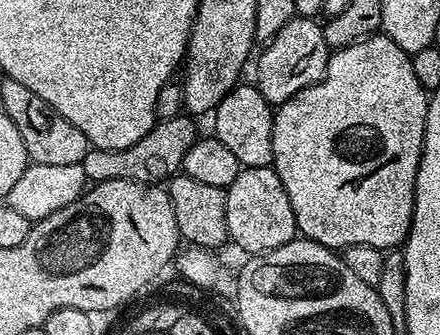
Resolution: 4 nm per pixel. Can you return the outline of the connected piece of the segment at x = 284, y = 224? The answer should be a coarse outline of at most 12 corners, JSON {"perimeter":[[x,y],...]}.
{"perimeter":[[274,166],[242,168],[225,190],[230,242],[248,256],[296,238]]}

